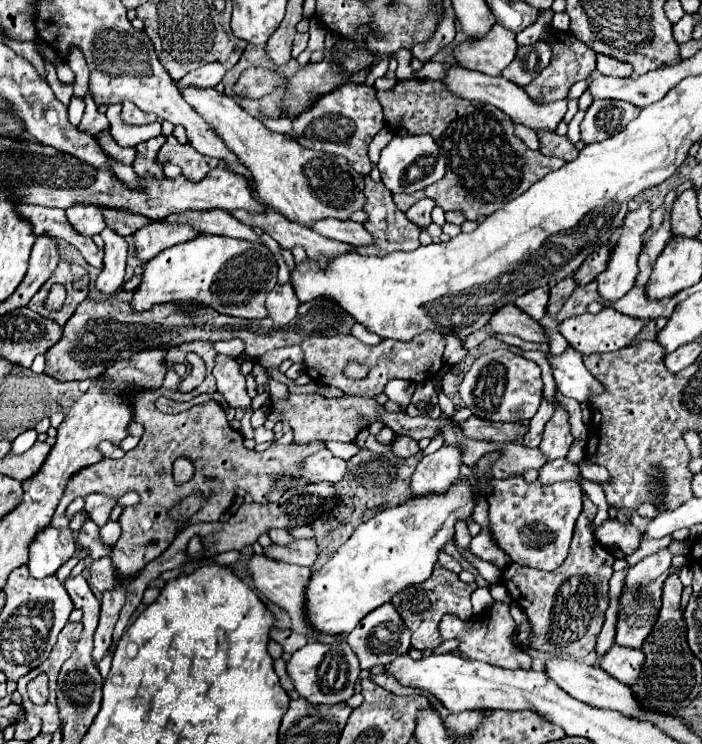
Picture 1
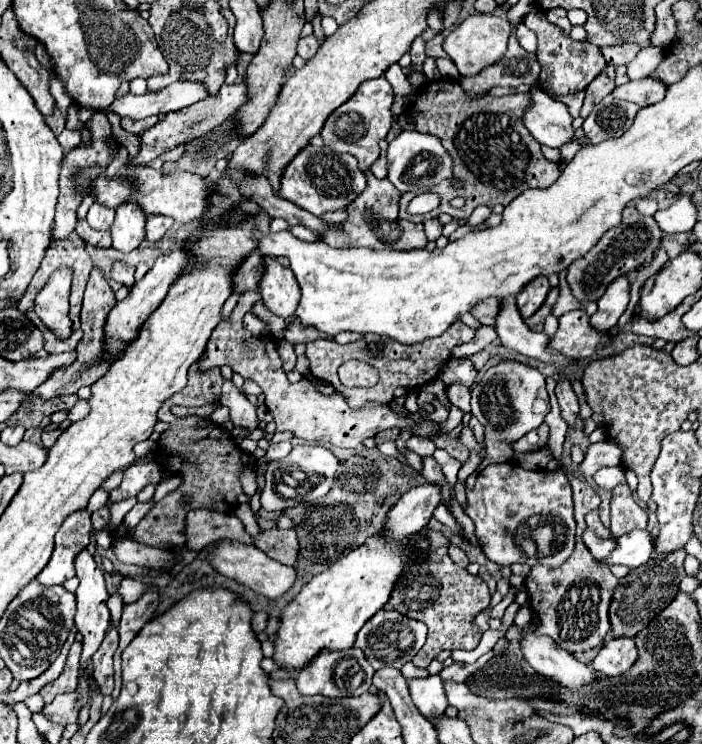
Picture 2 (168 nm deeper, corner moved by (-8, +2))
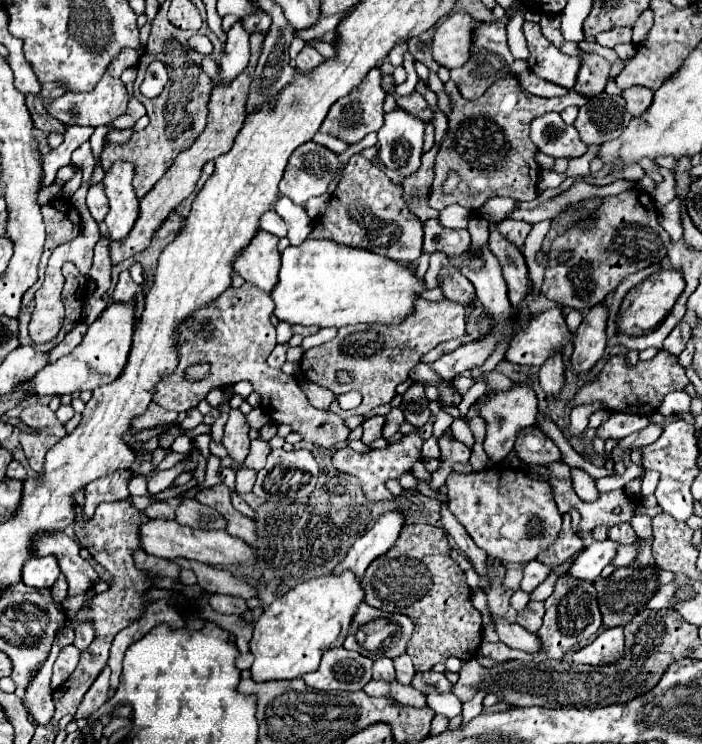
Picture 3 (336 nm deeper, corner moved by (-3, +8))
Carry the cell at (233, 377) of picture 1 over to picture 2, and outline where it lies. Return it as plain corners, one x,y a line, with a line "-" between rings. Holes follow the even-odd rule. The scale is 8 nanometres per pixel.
231,380
223,384
223,392
221,392
219,402
229,408
229,416
231,416
233,426
243,428
247,434
251,434
257,428
259,420
257,420
257,414
255,414
255,406
247,400
245,394
241,394
233,386

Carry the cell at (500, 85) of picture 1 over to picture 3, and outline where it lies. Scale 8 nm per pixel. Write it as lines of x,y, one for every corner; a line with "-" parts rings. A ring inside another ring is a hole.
546,112
546,116
534,118
530,126
530,138
536,148
554,158
576,158
588,150
588,146
582,144
578,130
564,124
558,112

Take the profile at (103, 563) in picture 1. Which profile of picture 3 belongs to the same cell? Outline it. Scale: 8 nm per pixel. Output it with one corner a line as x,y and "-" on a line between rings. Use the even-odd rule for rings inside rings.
164,600
152,602
150,608
146,608
146,612
142,612
142,616
138,620
134,620
134,624
130,624
128,628
120,630
118,636
114,636
108,659
108,666
111,669
111,688
118,688
118,678
120,678
120,672
122,672
122,656
124,656
126,648
132,642
140,640
146,632
150,632
150,628
154,628
160,622
170,622
172,628
178,628
178,610
174,610

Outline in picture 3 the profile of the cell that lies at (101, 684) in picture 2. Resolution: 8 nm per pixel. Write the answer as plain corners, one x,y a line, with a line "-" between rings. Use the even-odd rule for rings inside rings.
106,666
102,670
102,676
98,676
98,680
94,680
94,684
90,686
90,690
86,692
86,696
84,696
78,712
74,716
76,720
84,718
84,716
90,716
92,712
96,712
108,700
108,696
106,696
108,694
108,686
110,686
108,680
110,680
110,666

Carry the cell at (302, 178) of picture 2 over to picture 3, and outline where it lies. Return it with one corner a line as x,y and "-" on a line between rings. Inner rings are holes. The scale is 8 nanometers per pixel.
310,140
306,144
302,144
298,150
292,152
292,156
288,160
288,166
284,170
284,178
280,180
280,194
288,196
294,204
304,206
310,198
322,196
328,190
328,186
334,180
334,176
342,174
342,172
344,172
344,168
340,168
338,154
328,150
326,146
316,144
316,142

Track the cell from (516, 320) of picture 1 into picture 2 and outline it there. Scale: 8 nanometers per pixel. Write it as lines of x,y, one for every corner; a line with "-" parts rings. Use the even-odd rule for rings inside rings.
499,298
479,300
479,302
471,308
471,314
473,314
483,326
495,326
497,312
499,312

